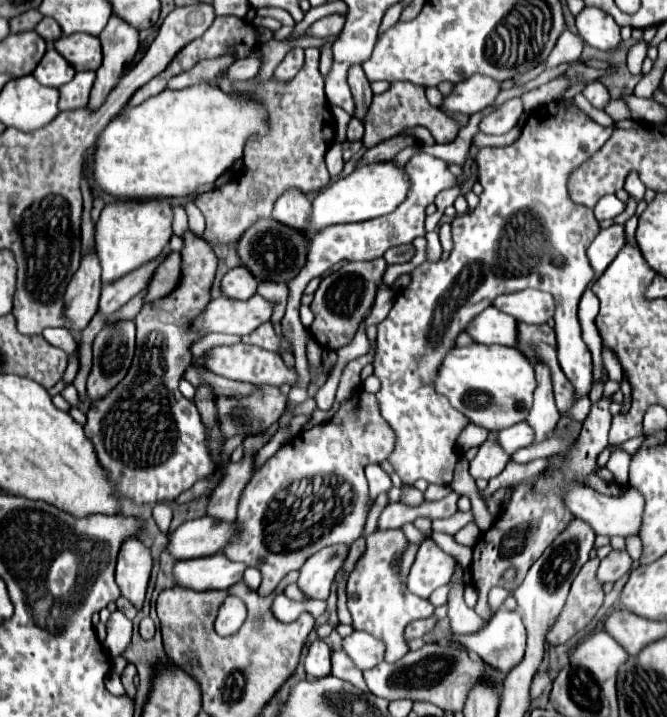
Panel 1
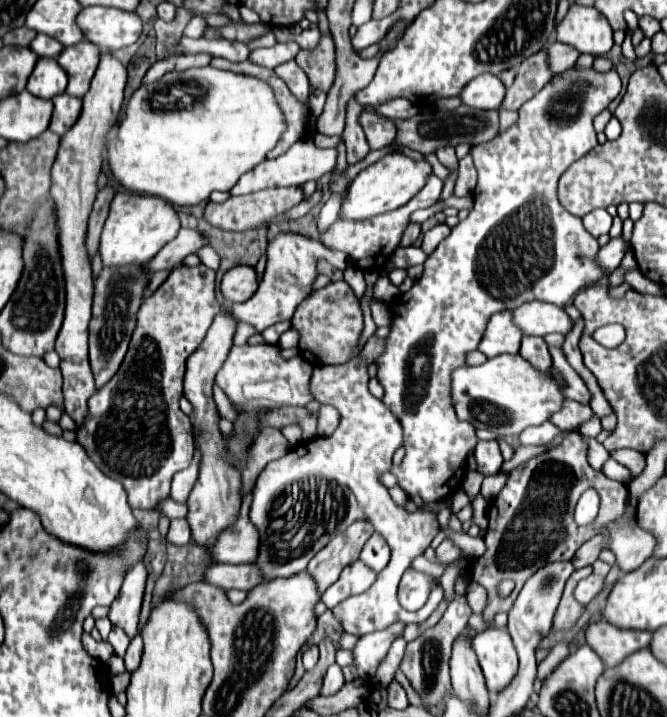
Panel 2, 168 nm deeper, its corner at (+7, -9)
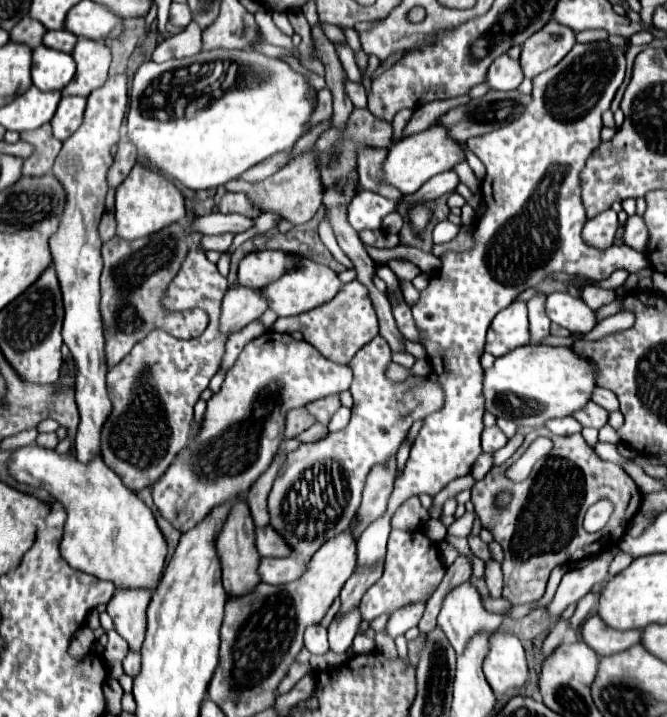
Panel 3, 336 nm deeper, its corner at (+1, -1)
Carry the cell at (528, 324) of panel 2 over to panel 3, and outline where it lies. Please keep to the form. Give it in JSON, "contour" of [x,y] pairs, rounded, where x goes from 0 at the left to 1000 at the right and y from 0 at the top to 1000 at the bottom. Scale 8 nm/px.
{"contour":[[[825,409],[819,417],[819,439],[855,464],[882,464],[894,456],[894,437],[870,414],[852,409]]]}

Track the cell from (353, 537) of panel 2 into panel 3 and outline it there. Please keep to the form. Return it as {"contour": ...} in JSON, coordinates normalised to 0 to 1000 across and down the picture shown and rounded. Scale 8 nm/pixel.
{"contour":[[[585,640],[585,646],[555,654],[555,662],[549,665],[549,679],[543,688],[543,704],[537,710],[540,732],[531,741],[534,746],[540,746],[564,721],[570,721],[579,713],[579,699],[588,685],[591,665],[594,665],[594,640]]]}

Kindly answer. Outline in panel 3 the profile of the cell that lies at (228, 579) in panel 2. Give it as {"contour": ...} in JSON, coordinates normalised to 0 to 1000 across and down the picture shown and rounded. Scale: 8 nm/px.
{"contour":[[[444,774],[426,777],[426,780],[399,777],[399,780],[390,780],[387,799],[390,799],[393,810],[420,816],[420,813],[435,813],[435,810],[447,808],[450,802],[456,802],[459,791],[462,791],[462,780],[447,780]]]}

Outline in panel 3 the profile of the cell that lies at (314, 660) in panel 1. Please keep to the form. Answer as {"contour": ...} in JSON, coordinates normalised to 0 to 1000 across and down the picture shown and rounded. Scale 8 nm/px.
{"contour":[[[474,869],[465,872],[456,883],[456,902],[468,911],[468,914],[486,914],[495,902],[492,902],[492,886],[489,886],[489,874]]]}

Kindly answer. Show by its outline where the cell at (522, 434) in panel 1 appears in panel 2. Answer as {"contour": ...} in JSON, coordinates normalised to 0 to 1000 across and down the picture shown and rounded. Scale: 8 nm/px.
{"contour":[[[816,587],[813,593],[792,596],[777,607],[780,621],[819,621],[840,604],[837,596],[831,596],[825,587]]]}

